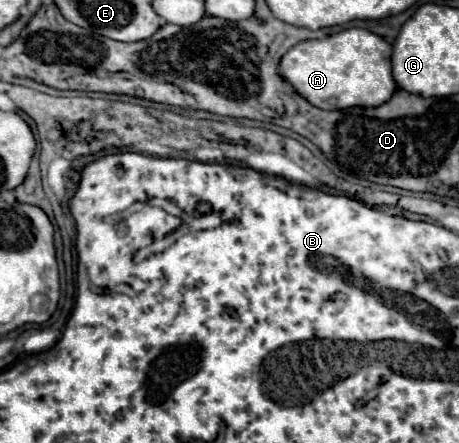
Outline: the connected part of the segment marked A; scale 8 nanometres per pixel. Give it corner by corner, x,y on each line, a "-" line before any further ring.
349,28
321,40
295,44
279,62
281,76
307,102
321,110
341,110
351,106
377,106
397,90
391,76
391,46
377,34
363,28

